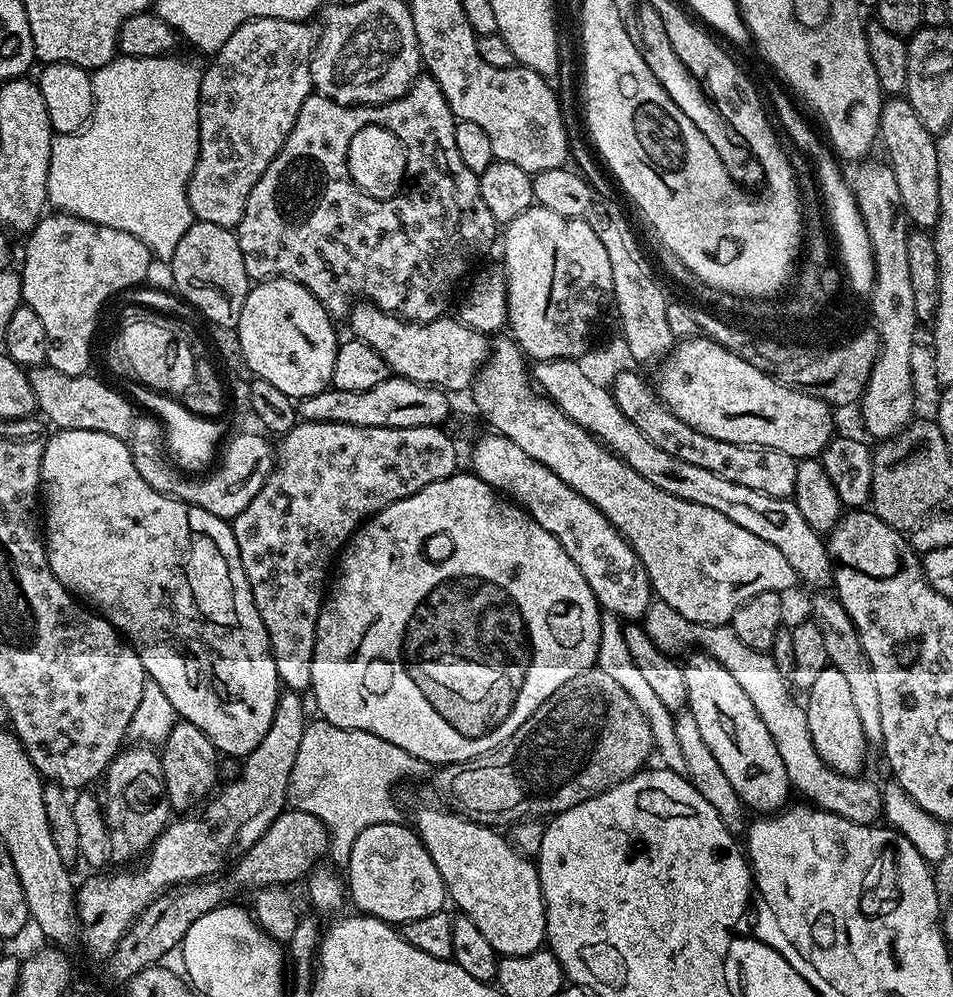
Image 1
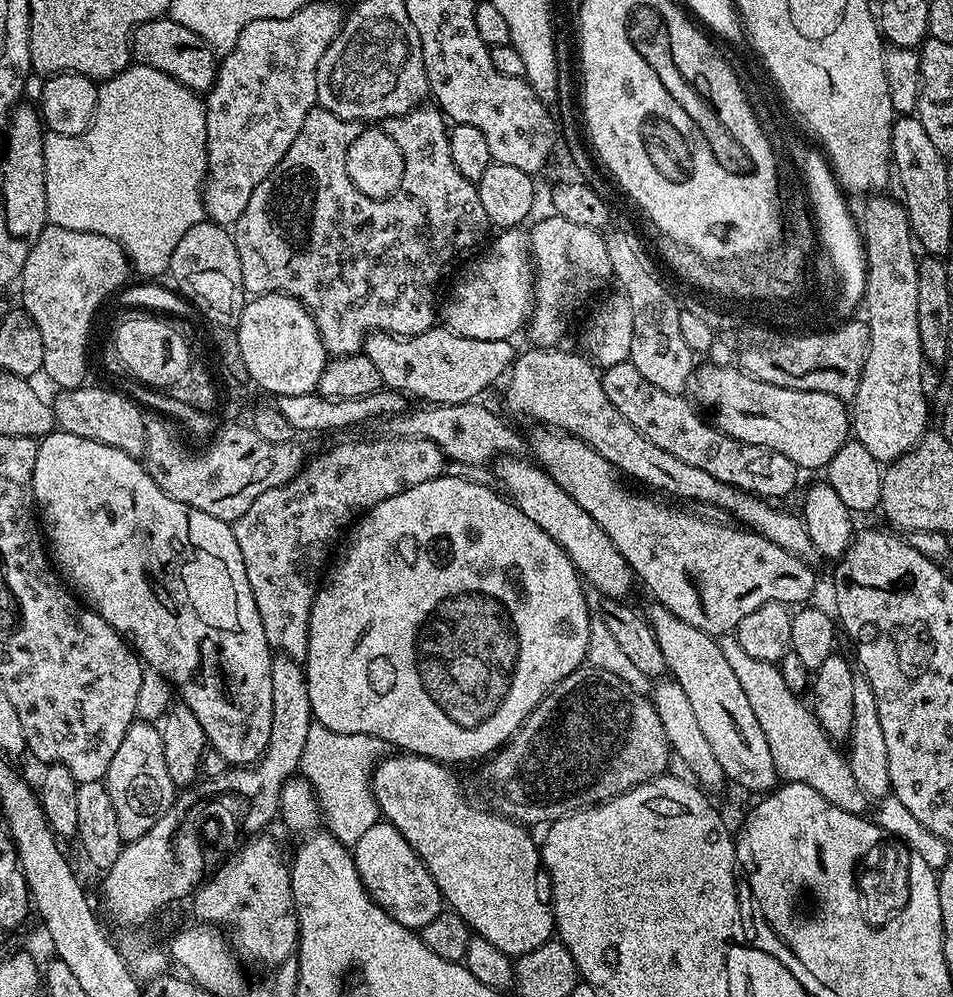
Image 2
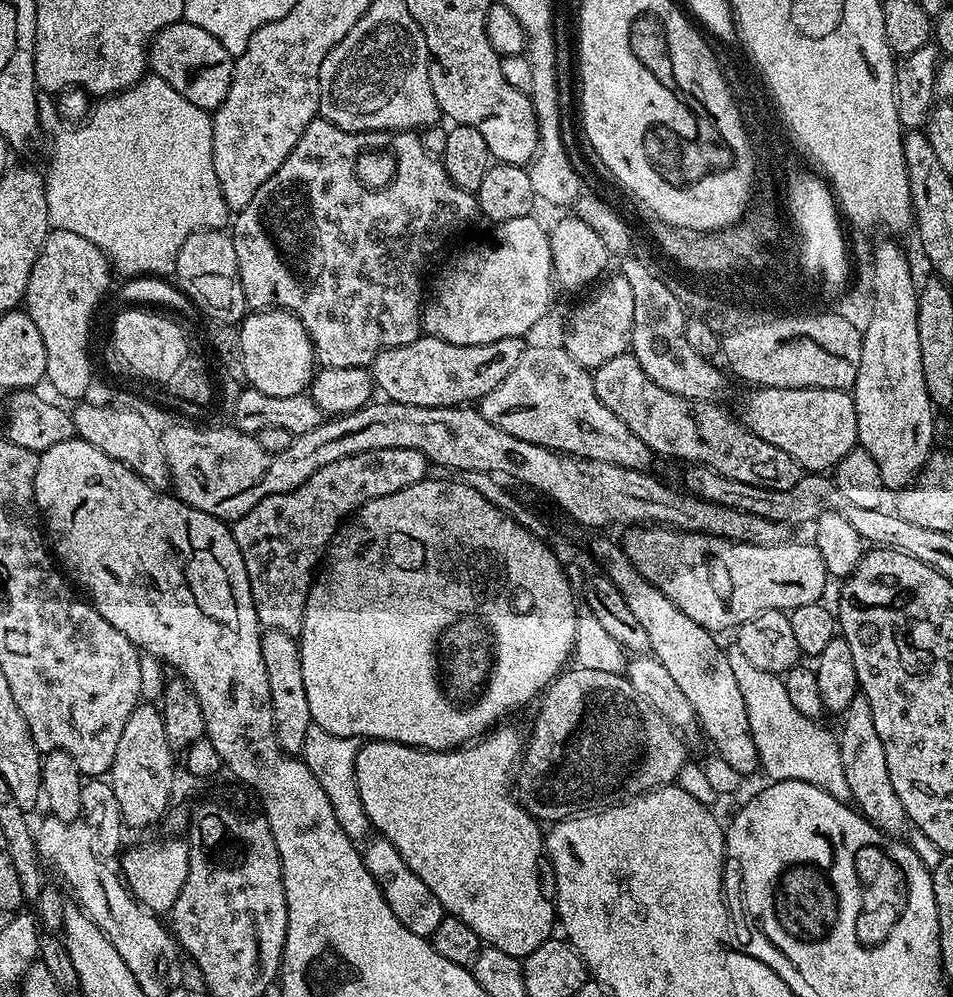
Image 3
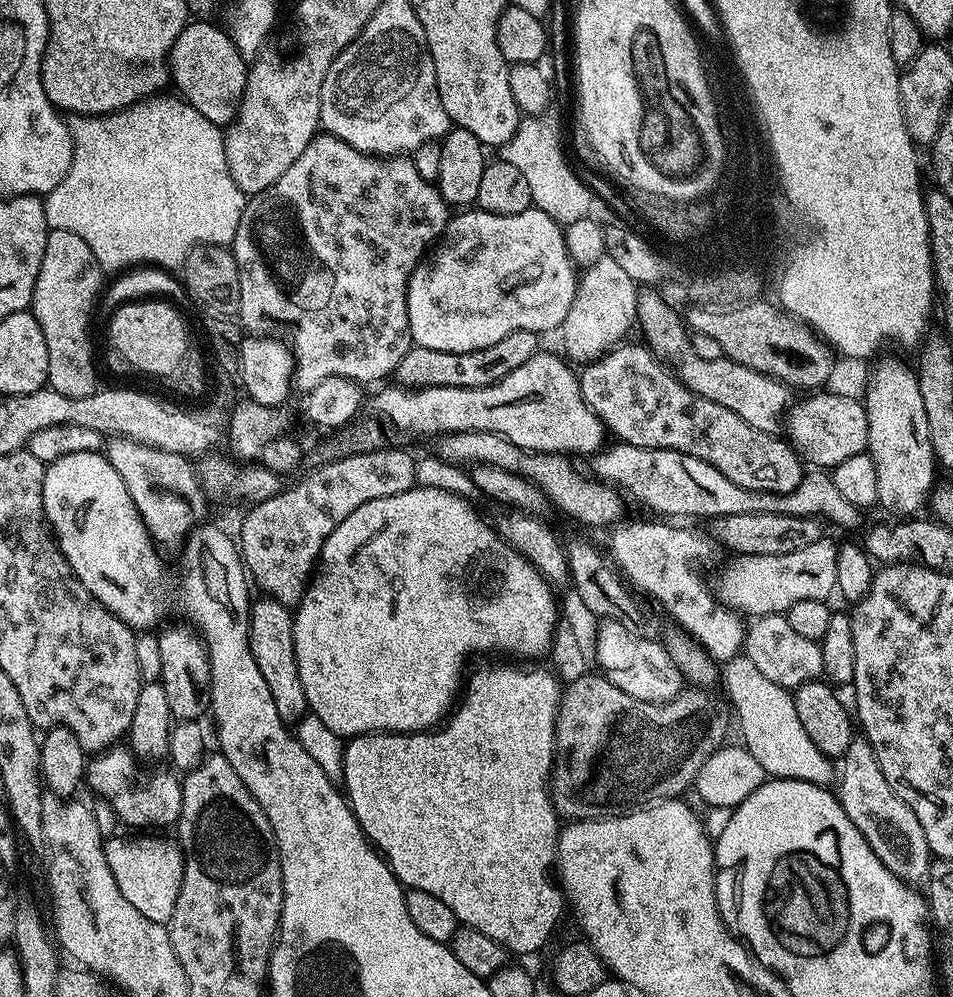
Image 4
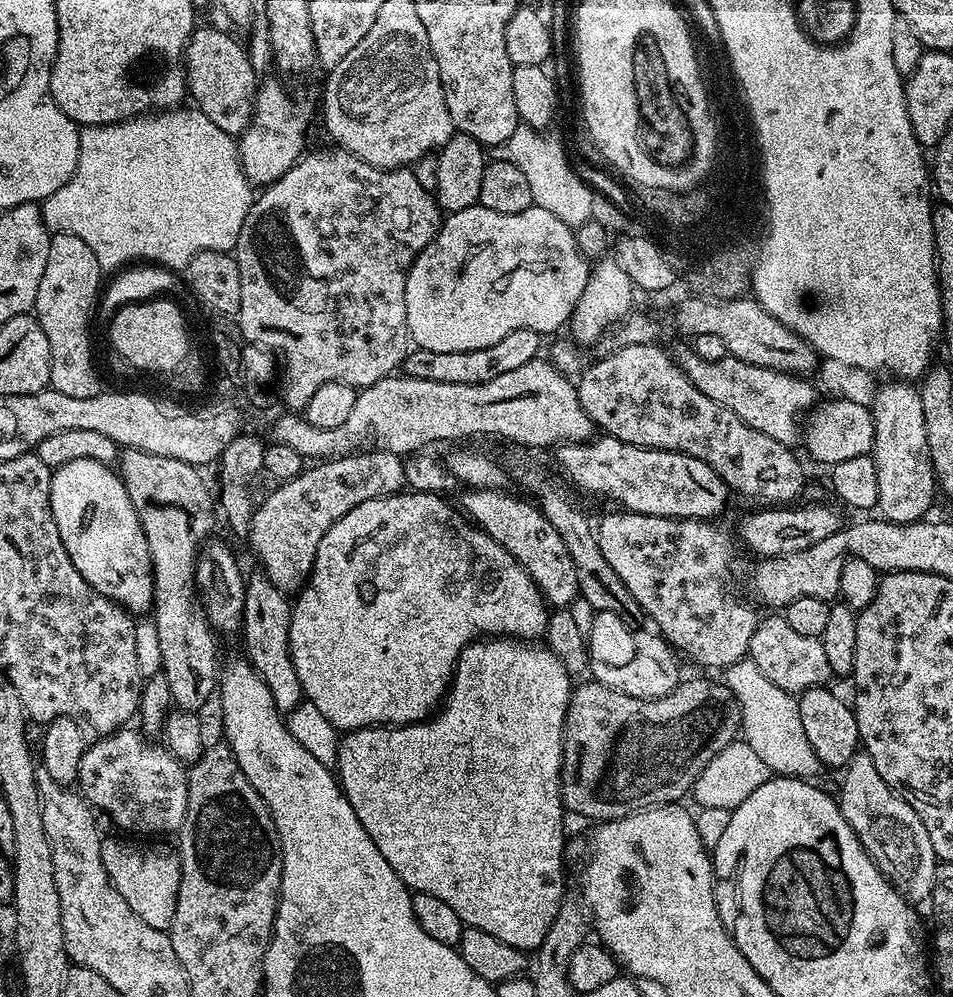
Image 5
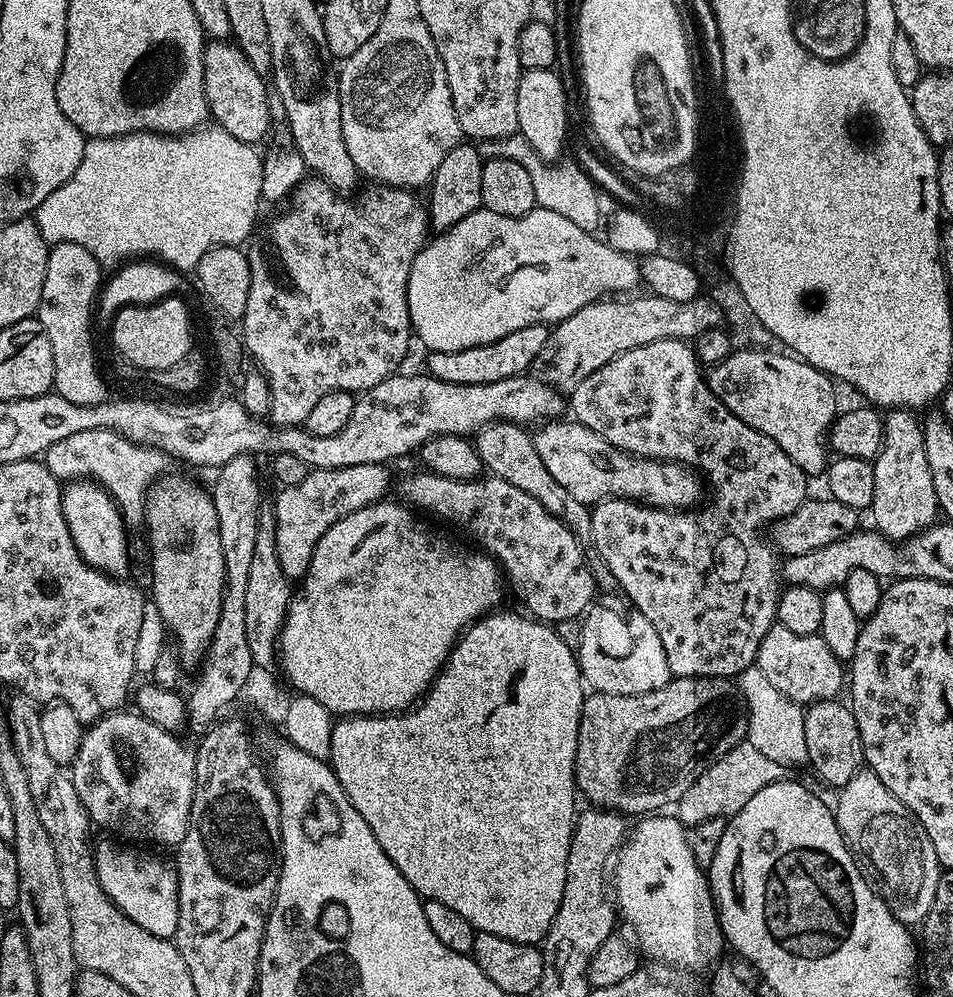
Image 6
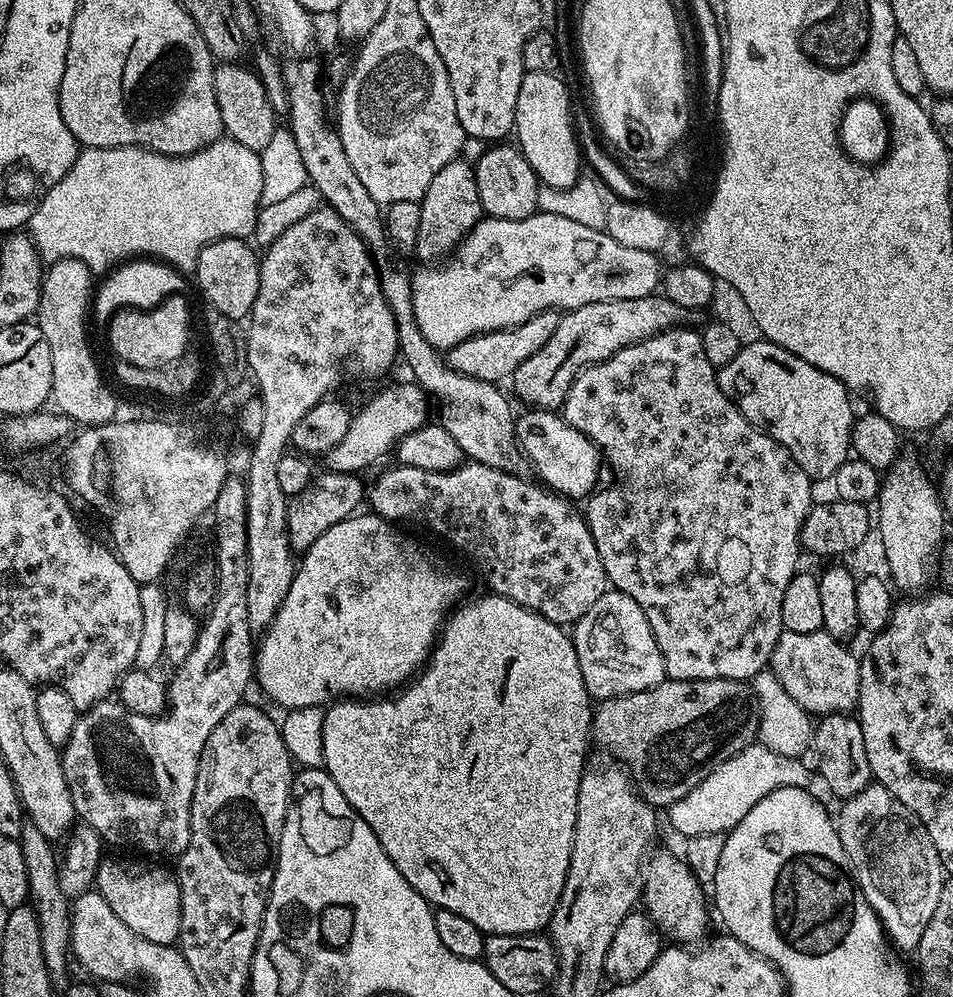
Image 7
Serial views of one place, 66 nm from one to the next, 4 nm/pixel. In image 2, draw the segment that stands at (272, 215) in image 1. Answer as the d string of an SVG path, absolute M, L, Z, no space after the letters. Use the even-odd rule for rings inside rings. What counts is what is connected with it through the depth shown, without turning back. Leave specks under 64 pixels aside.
M319 106L312 108L298 138L282 154L282 162L258 182L242 218L234 225L245 293L265 296L267 292L284 292L299 300L314 318L324 348L332 356L361 351L369 332L413 336L430 330L438 320L436 287L448 263L470 251L490 228L475 183L462 178L450 158L449 125L439 108L421 106L383 121L382 129L403 149L405 160L400 189L384 200L360 193L346 170L347 151L361 129L355 120L343 120Z

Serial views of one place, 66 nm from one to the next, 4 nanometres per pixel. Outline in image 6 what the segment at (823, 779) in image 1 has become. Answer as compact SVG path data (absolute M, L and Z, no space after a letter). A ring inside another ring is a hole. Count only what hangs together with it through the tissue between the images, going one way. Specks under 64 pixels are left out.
M755 666L747 668L738 677L740 693L744 696L744 701L748 704L748 738L747 743L753 744L766 758L778 762L786 770L792 770L795 764L808 764L808 751L806 750L806 726L804 725L804 708L796 704L782 690L777 690L770 681L766 679L766 674Z

